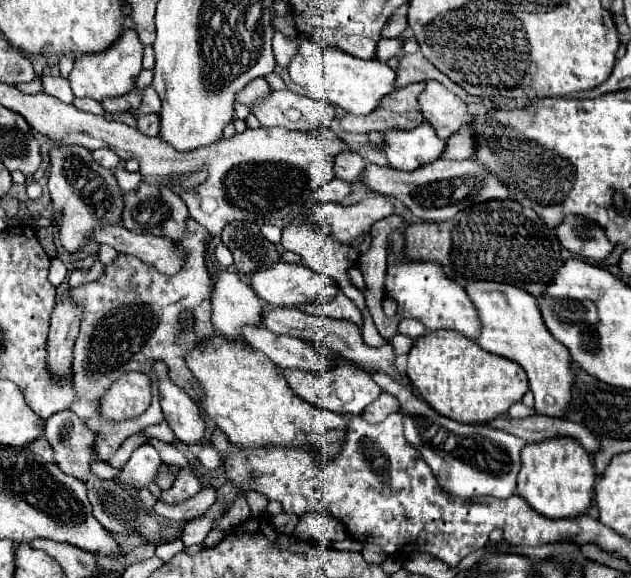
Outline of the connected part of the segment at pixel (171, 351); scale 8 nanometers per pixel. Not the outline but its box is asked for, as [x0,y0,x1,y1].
[71,219,213,465]

